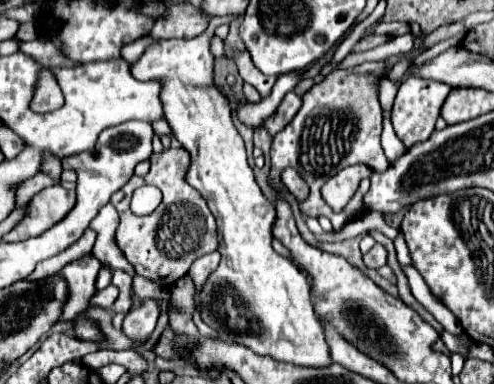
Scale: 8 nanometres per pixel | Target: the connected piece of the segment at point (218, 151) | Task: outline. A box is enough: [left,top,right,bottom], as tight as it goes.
[130,19,332,367]

